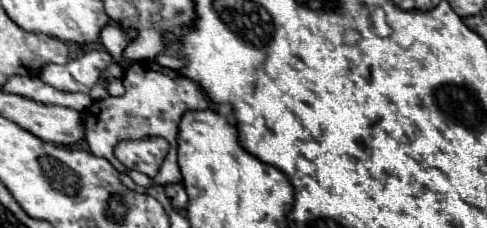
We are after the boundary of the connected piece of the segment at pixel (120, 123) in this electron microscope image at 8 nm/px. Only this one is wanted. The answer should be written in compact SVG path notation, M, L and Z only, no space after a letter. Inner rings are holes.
M134 62L126 68L126 74L122 78L126 94L124 96L108 96L104 100L94 100L92 106L88 106L82 112L82 122L84 122L84 132L86 132L86 142L90 146L90 152L96 156L102 156L112 162L112 166L120 173L127 173L137 184L146 188L154 184L180 184L182 174L176 162L176 128L178 120L186 110L204 110L208 108L210 100L202 92L202 88L190 80L184 78L178 72L172 72L168 68L160 68L158 64L150 62ZM160 136L168 140L170 150L160 166L158 176L149 178L136 171L128 170L124 164L114 156L114 148L120 140L142 140L142 138L152 138Z

